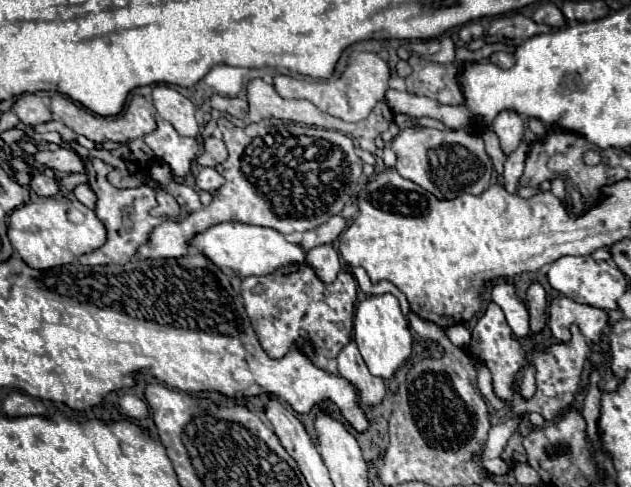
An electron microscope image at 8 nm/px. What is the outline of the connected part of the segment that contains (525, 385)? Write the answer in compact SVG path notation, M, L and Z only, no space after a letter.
M527 365L521 371L519 395L523 395L523 399L531 399L531 395L535 395L535 369L533 369L533 365Z

